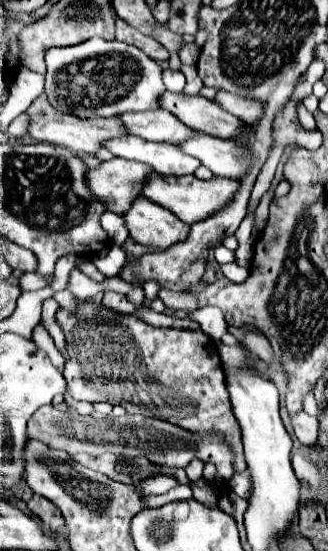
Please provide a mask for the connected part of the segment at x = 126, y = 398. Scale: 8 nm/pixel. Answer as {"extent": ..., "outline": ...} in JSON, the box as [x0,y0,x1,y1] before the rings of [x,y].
{"extent":[56,300,246,472],"outline":[[[92,300],[80,302],[74,312],[66,312],[60,308],[56,314],[56,322],[60,324],[66,336],[68,360],[64,364],[66,366],[64,376],[68,382],[68,394],[74,400],[110,402],[112,406],[118,404],[130,414],[142,414],[148,418],[166,420],[170,424],[188,428],[192,432],[204,432],[204,430],[220,432],[224,434],[232,450],[236,450],[236,472],[242,472],[246,468],[242,456],[242,434],[230,408],[218,348],[208,334],[204,334],[202,330],[154,328],[138,320],[134,314],[128,316],[108,314],[108,310],[102,310],[102,306]]]}

